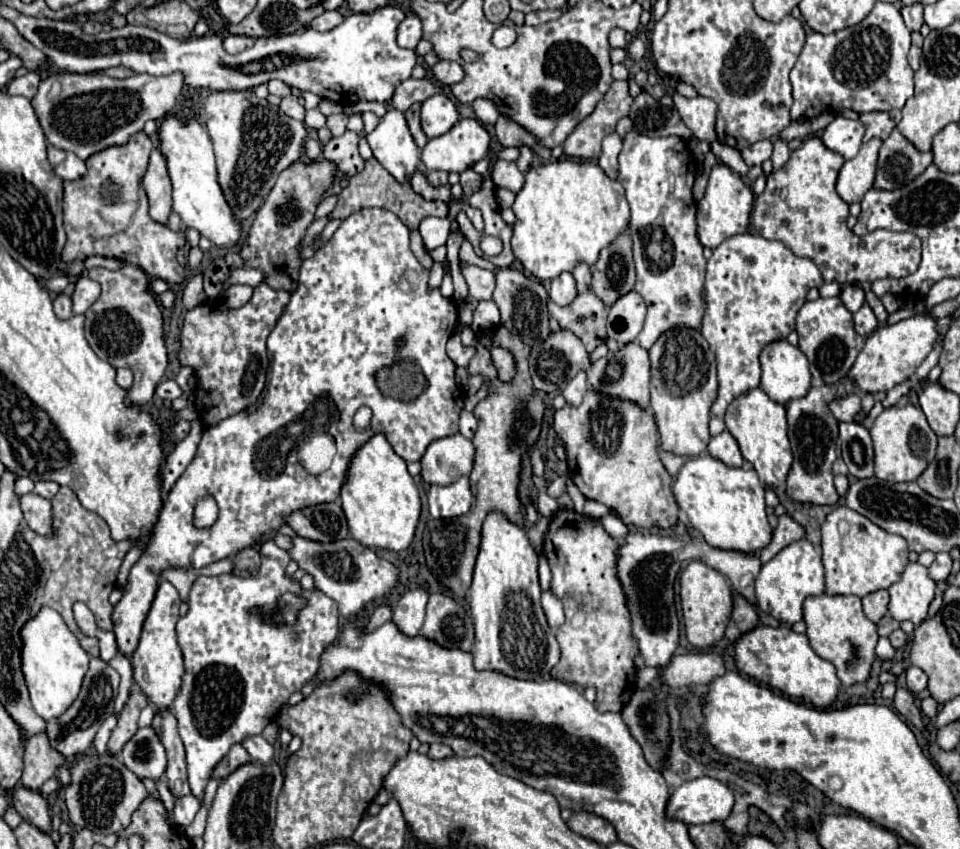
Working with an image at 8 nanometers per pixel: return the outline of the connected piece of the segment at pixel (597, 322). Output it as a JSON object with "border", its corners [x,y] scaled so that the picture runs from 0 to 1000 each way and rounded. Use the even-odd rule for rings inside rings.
{"border":[[[617,339],[602,346],[602,351],[594,360],[579,360],[571,353],[573,370],[581,377],[585,386],[598,389],[613,415],[619,415],[631,400],[631,372],[633,360],[621,349]]]}

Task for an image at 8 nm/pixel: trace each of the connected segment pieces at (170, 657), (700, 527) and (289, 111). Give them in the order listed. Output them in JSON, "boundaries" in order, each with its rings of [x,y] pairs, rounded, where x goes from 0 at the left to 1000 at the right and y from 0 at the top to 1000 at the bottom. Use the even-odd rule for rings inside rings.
{"boundaries":[[[[169,683],[165,688],[160,709],[156,714],[156,721],[148,737],[148,749],[142,768],[138,770],[138,784],[140,784],[140,799],[146,813],[154,820],[156,827],[160,827],[167,836],[173,836],[179,832],[179,824],[185,815],[185,808],[190,803],[190,768],[183,756],[183,733],[185,733],[185,716],[188,716],[188,702],[185,695]]],[[[738,535],[719,539],[706,556],[702,568],[702,584],[706,596],[715,603],[719,617],[733,631],[733,636],[750,648],[769,648],[785,653],[802,641],[804,622],[798,608],[796,572],[785,554],[758,551]]],[[[298,113],[298,115],[294,115],[294,120],[292,120],[292,130],[298,134],[298,137],[302,137],[302,139],[308,139],[308,141],[313,141],[313,144],[317,144],[317,137],[319,137],[319,130],[317,130],[317,125],[313,125],[310,122],[310,113]]]]}

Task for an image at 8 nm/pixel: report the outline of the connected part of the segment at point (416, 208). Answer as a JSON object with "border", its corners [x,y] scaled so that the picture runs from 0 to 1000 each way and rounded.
{"border":[[[388,186],[381,191],[381,198],[365,210],[363,221],[358,221],[354,226],[354,236],[350,240],[350,245],[344,250],[344,257],[363,257],[365,252],[377,247],[377,245],[385,245],[385,243],[396,243],[402,247],[408,247],[427,271],[435,271],[435,264],[444,257],[444,254],[458,254],[463,257],[467,252],[467,243],[460,236],[442,236],[440,231],[431,229],[427,221],[427,214],[415,214],[404,200],[398,198],[398,193]]]}

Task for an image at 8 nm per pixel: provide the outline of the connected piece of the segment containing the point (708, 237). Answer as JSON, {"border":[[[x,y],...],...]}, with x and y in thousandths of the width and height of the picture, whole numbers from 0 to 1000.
{"border":[[[748,193],[740,200],[740,212],[733,233],[727,238],[727,283],[731,290],[744,294],[756,280],[773,276],[779,271],[781,264],[781,247],[783,247],[785,229],[779,217],[775,217],[773,207],[763,203],[758,196]]]}

